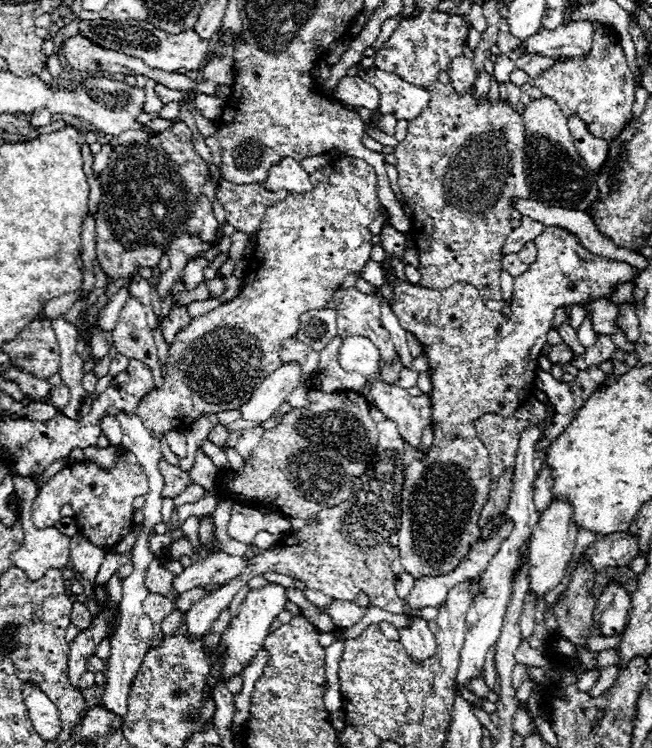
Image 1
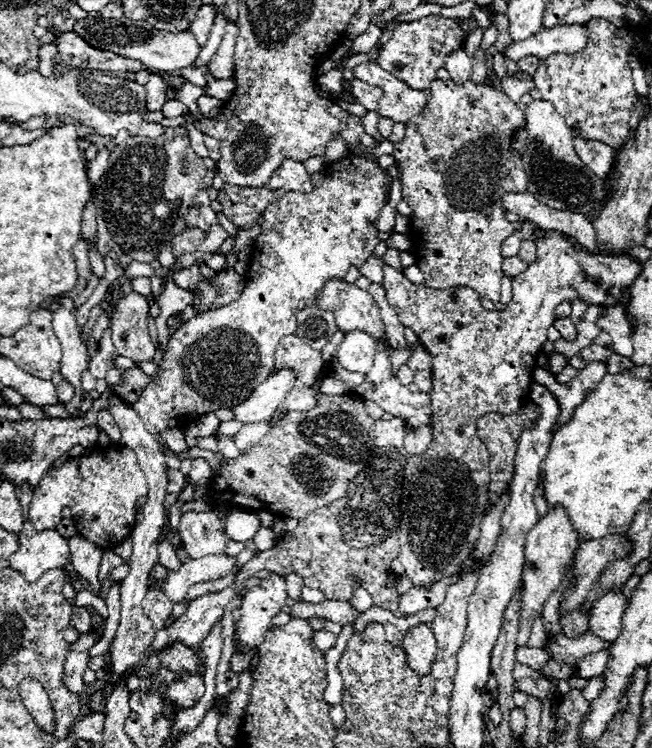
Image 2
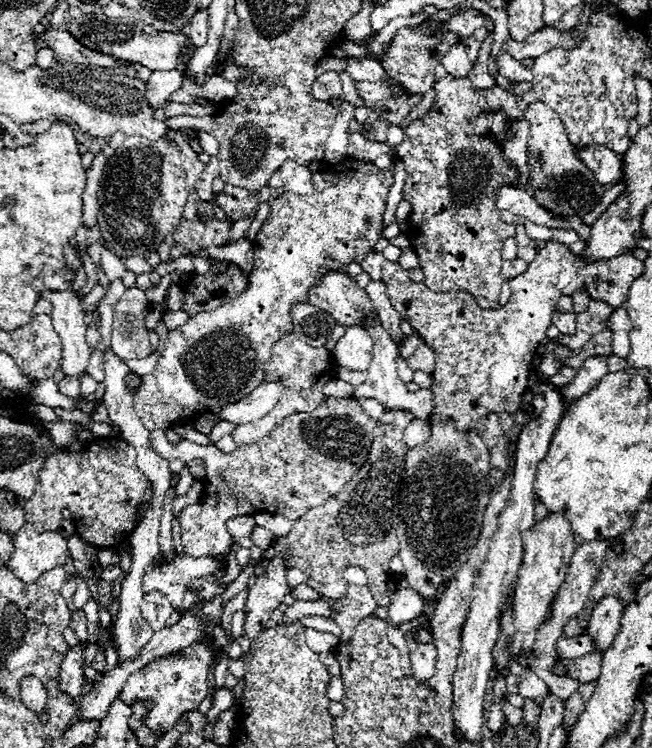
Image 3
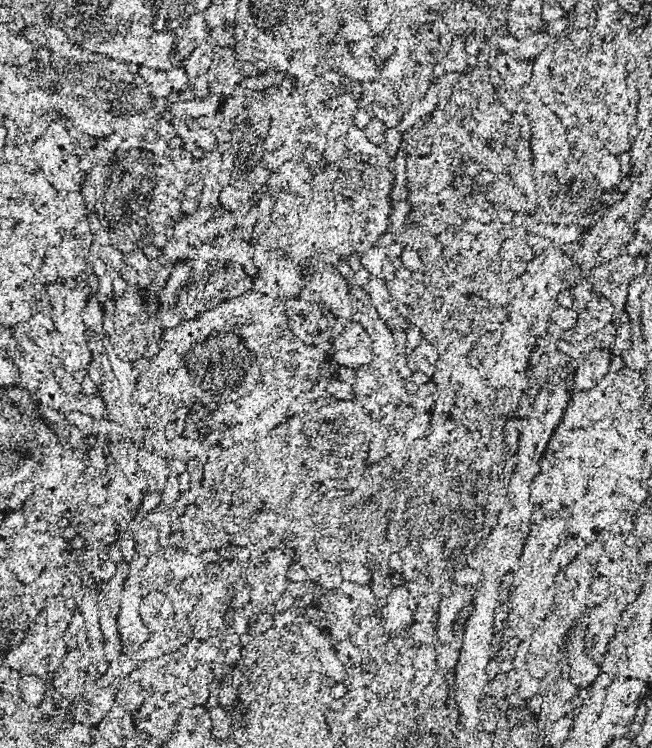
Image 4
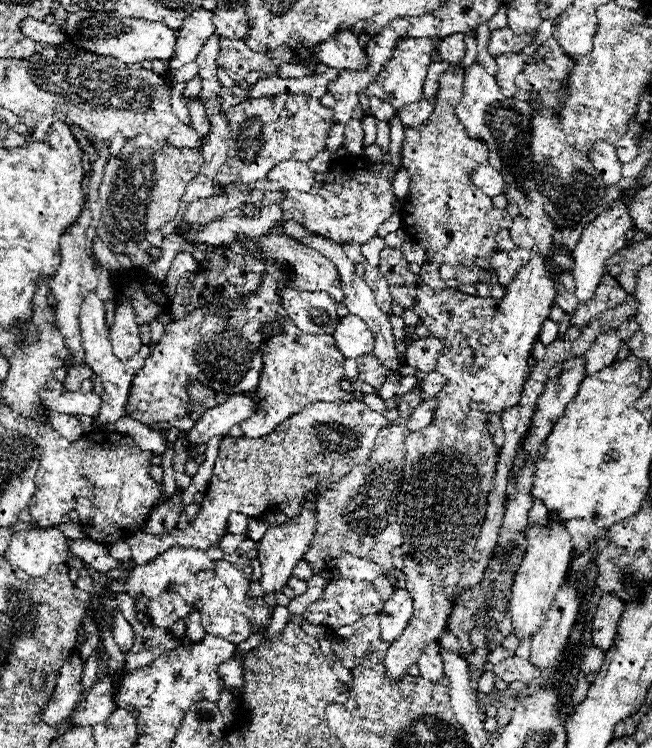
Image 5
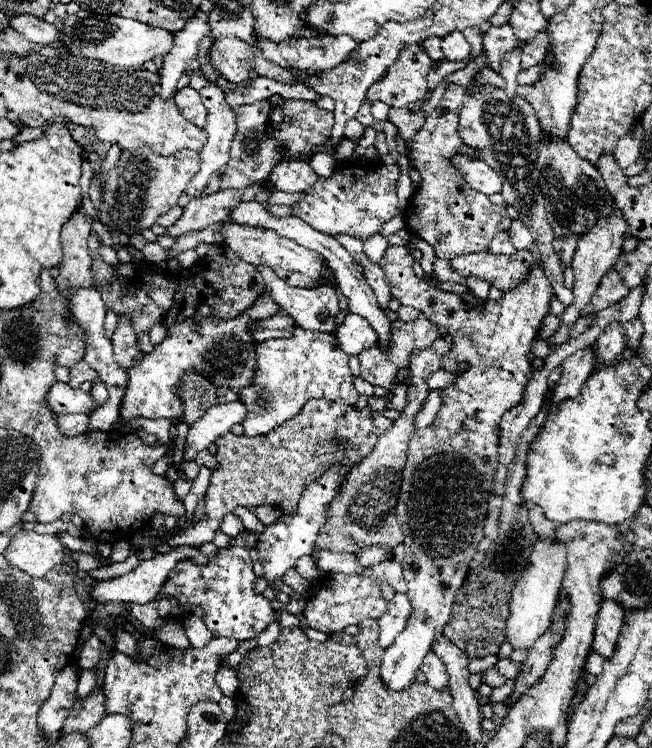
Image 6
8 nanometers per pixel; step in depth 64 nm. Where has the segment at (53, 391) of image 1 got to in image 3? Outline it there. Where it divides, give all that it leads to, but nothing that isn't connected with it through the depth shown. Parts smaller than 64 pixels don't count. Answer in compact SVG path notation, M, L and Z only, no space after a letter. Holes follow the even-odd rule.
M64 376L64 378L58 382L58 388L60 388L60 394L62 394L62 396L68 396L68 398L78 398L78 396L80 396L80 386L78 386L78 380L76 380L76 378Z

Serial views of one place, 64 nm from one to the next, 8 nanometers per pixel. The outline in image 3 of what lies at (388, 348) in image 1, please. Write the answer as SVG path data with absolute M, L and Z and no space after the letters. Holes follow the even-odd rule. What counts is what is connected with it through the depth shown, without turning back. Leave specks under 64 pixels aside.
M332 272L324 276L320 284L314 286L310 304L332 312L336 324L344 328L352 324L364 326L364 320L368 320L368 316L372 316L374 320L374 308L368 294L342 272Z

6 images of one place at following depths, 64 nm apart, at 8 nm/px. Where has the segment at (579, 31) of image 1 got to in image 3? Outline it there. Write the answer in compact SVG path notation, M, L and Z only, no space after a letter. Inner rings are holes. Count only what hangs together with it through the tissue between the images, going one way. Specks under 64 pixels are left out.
M542 28L540 32L528 36L528 40L522 42L506 42L504 52L510 54L514 60L524 60L524 58L536 58L542 56L544 52L550 52L552 48L564 48L572 50L580 44L580 38L576 36L574 30L556 30L556 28Z

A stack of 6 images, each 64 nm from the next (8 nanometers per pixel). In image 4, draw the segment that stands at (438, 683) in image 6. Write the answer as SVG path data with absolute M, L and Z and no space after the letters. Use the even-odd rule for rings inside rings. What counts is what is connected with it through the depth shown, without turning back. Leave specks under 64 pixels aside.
M426 646L426 648L420 648L420 652L416 652L416 660L414 666L416 666L416 682L424 684L424 682L430 682L430 678L438 671L438 654L434 651L432 646Z

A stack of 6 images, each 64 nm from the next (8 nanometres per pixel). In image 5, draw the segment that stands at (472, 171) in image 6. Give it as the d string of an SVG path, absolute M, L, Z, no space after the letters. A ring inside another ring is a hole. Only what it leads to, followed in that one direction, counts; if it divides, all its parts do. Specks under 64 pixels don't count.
M492 166L476 168L476 172L472 174L472 182L478 188L482 188L482 192L488 196L498 196L498 194L502 194L502 188L504 188L504 180L502 180L500 172L496 172Z

